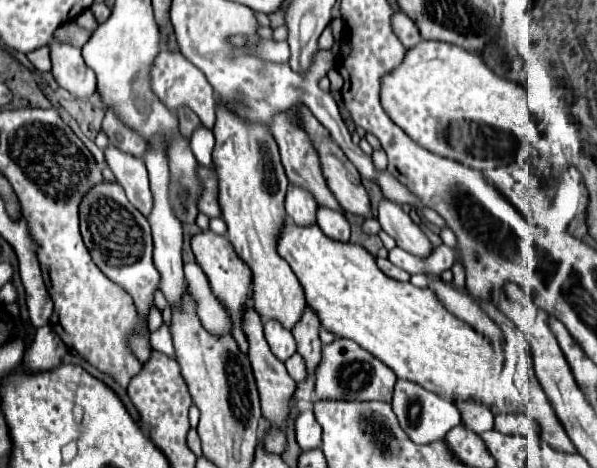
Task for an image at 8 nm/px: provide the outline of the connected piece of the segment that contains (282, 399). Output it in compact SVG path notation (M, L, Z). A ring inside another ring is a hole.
M251 307L249 313L243 315L243 327L245 327L245 333L247 333L247 339L249 339L249 359L251 359L251 367L253 367L253 373L255 373L255 379L257 379L257 389L259 389L259 397L261 397L261 409L263 409L263 415L267 417L267 421L279 429L279 431L285 431L287 429L287 419L289 419L289 409L291 409L291 399L295 395L295 381L289 377L289 373L283 369L283 363L271 353L265 337L263 337L263 323L261 323L261 317L259 313Z

